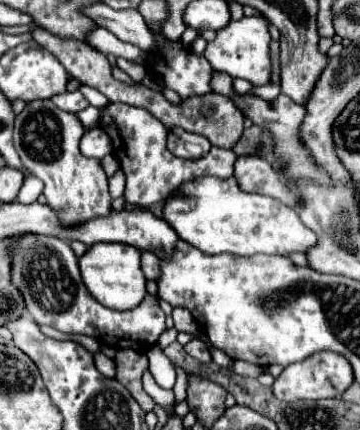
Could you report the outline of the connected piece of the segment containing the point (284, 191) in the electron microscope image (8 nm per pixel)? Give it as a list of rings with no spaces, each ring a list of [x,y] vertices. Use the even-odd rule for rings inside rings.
[[[238,157],[234,165],[234,177],[240,189],[244,189],[246,193],[270,195],[290,207],[296,207],[300,203],[296,193],[278,179],[272,165],[262,157]]]

